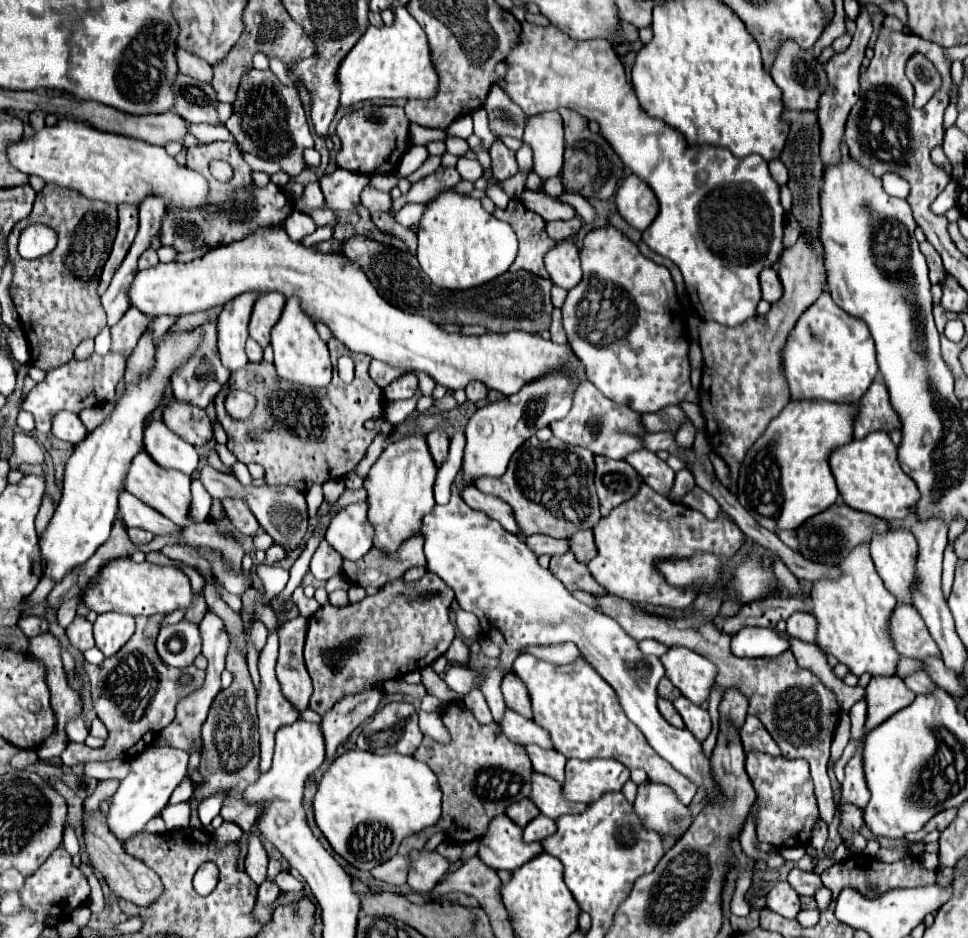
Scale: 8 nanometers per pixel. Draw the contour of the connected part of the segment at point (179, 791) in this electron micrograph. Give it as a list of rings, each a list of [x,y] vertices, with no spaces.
[[[187,777],[179,783],[179,787],[173,791],[173,795],[171,795],[171,803],[179,803],[179,801],[187,801],[191,795],[193,795],[193,781],[189,781]]]

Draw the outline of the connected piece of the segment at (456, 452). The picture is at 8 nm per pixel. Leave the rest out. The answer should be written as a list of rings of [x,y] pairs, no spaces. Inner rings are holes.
[[[455,433],[451,437],[451,447],[449,447],[449,455],[447,459],[441,463],[439,473],[437,473],[437,481],[435,481],[435,501],[437,503],[447,503],[449,501],[449,487],[461,467],[461,459],[463,459],[463,433]]]

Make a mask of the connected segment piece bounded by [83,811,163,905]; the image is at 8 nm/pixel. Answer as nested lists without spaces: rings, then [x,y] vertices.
[[[95,811],[87,819],[83,819],[83,841],[85,841],[85,851],[89,855],[91,867],[103,875],[103,879],[107,881],[107,885],[117,897],[133,901],[135,905],[149,905],[161,895],[163,885],[161,885],[159,875],[153,869],[149,869],[143,861],[123,851],[123,845],[109,831],[105,815],[101,811]]]

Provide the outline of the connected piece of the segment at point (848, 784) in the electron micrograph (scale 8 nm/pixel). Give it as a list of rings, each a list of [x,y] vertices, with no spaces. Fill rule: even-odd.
[[[863,741],[857,747],[855,755],[851,757],[851,761],[845,767],[845,781],[841,785],[841,795],[845,803],[855,803],[857,807],[865,807],[871,793],[867,789],[867,781],[865,781],[865,773],[863,773]]]

